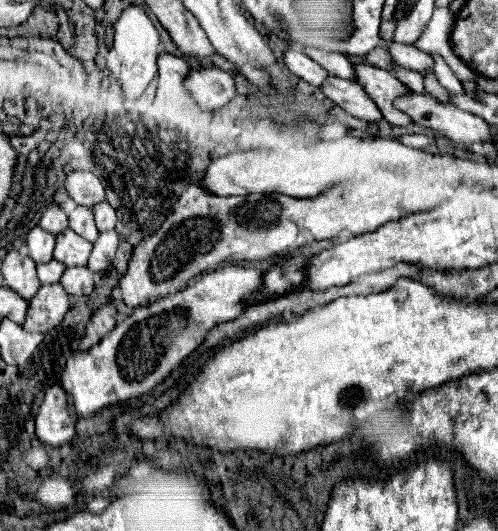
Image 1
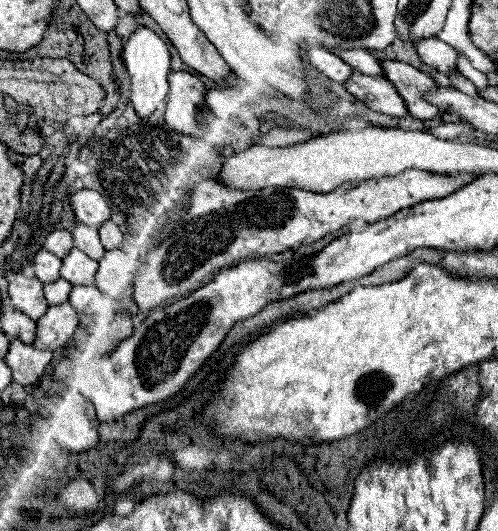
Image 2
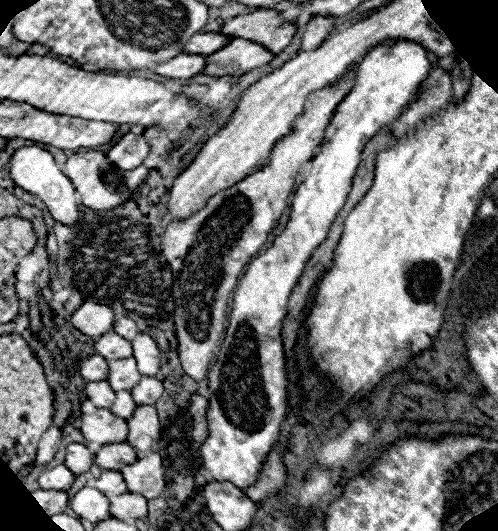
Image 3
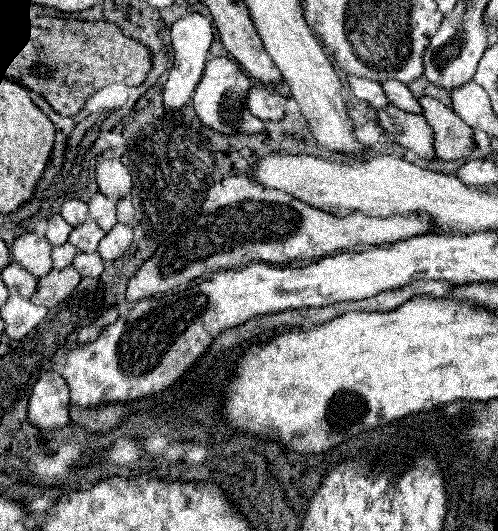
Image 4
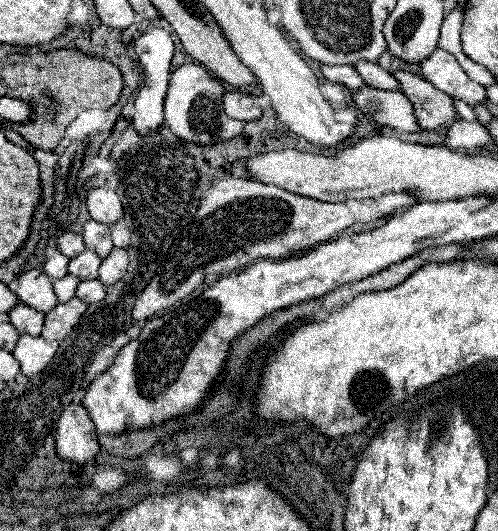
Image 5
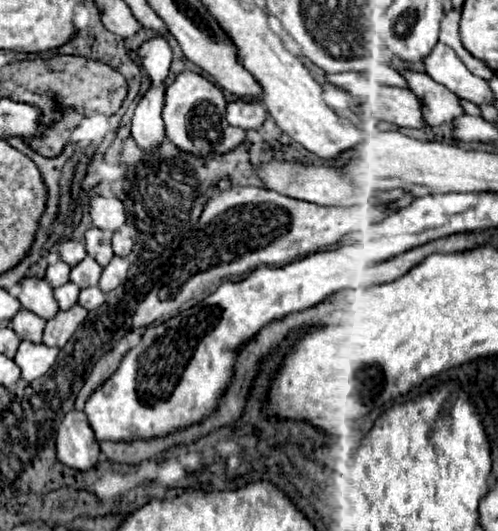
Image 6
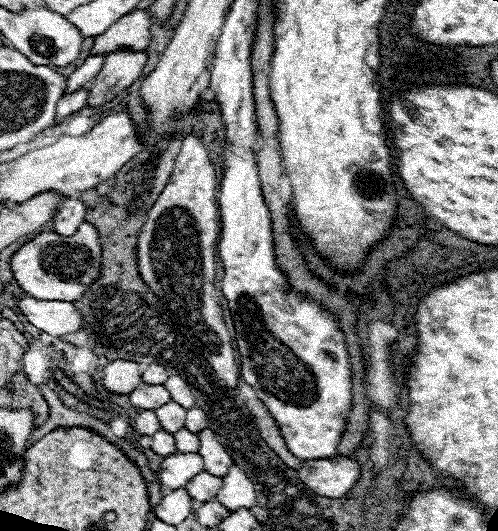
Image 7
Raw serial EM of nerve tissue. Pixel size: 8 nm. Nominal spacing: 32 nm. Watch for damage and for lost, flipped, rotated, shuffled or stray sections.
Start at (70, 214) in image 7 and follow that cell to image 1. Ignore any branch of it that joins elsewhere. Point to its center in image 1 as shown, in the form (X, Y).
(213, 88)

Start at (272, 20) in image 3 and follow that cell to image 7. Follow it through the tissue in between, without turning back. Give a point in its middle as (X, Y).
(132, 31)

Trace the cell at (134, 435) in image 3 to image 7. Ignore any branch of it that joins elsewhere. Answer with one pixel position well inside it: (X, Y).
(217, 458)

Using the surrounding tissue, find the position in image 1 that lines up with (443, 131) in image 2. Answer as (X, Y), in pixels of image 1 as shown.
(420, 140)

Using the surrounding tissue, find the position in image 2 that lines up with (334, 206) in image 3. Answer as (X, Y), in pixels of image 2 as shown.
(356, 271)

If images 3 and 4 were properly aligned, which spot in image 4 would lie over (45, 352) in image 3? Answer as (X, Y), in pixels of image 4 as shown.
(54, 160)

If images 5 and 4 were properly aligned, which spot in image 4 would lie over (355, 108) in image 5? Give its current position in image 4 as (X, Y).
(380, 128)

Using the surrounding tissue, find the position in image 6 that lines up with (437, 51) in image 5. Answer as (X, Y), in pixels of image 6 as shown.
(437, 45)

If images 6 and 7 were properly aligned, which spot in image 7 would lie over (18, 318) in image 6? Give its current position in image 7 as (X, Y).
(193, 496)

